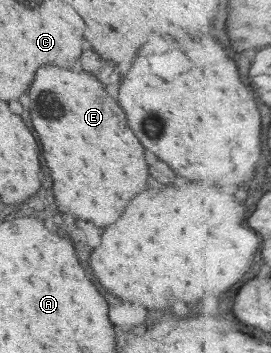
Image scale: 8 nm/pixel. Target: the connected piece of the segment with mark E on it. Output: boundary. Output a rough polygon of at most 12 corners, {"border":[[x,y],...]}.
{"border":[[42,66],[30,120],[60,212],[146,188],[144,148],[88,72]]}

